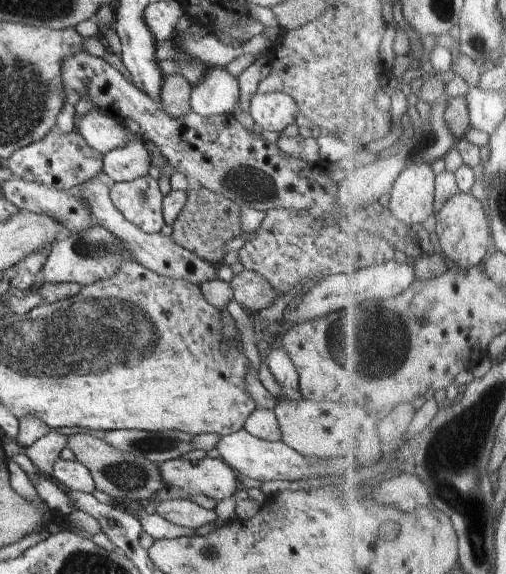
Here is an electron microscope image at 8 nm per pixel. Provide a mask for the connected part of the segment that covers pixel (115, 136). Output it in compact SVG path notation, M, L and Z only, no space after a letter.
M81 108L75 115L74 125L83 139L103 155L123 145L133 136L124 123L95 108Z

